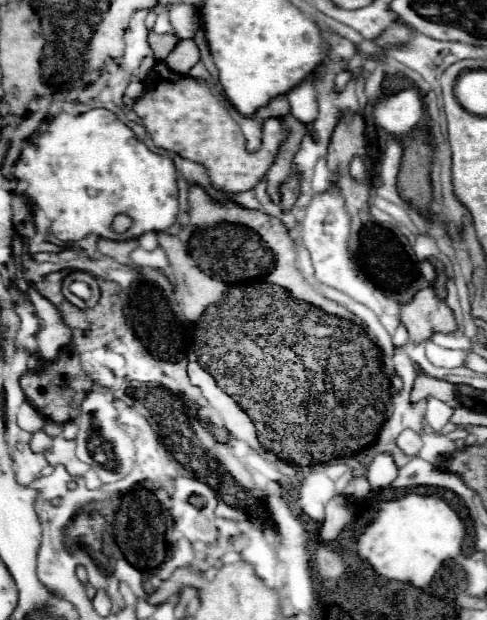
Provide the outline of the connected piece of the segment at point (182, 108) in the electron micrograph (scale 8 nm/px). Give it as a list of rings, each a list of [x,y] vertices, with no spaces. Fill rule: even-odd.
[[[161,61],[155,65],[155,69],[151,69],[145,81],[151,81],[149,89],[143,97],[139,97],[139,101],[135,101],[131,109],[139,115],[157,147],[205,165],[217,189],[237,193],[257,185],[257,181],[273,163],[279,143],[285,139],[279,119],[265,121],[263,147],[257,153],[249,153],[245,149],[245,137],[239,125],[233,121],[233,117],[229,117],[229,111],[219,103],[219,99],[203,81],[181,77],[177,83],[173,83],[167,79],[167,65]]]

